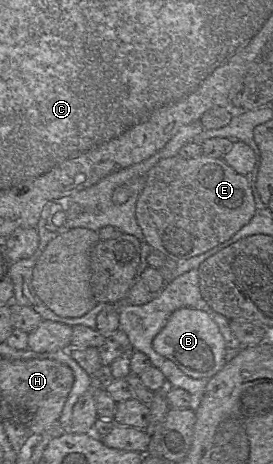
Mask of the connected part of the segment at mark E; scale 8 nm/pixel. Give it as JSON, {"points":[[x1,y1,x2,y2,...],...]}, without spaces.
{"points":[[179,155,164,158,152,167,147,175,144,188,136,202,136,220,144,240,153,250,175,261,185,260,202,254,229,240,256,214,254,197,245,175,238,174,223,158,200,155,182,158]]}

